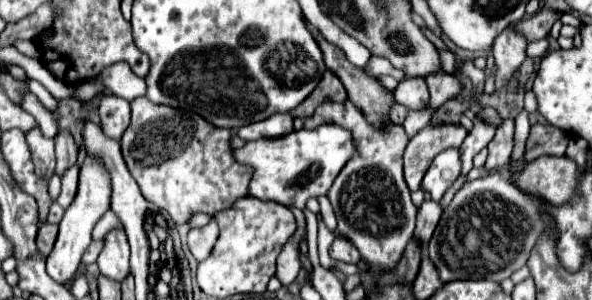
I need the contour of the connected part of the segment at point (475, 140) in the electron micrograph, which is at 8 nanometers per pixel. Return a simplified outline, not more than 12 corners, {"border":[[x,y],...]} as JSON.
{"border":[[474,121],[460,147],[462,175],[494,137],[494,127]]}

